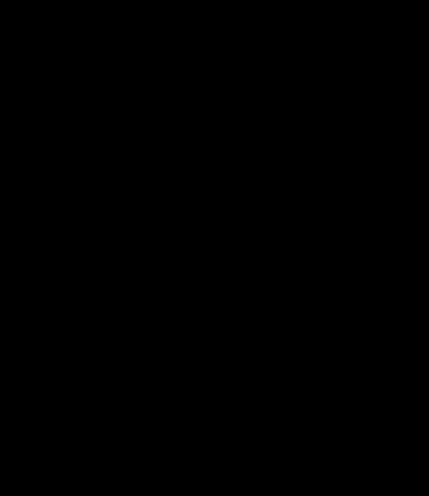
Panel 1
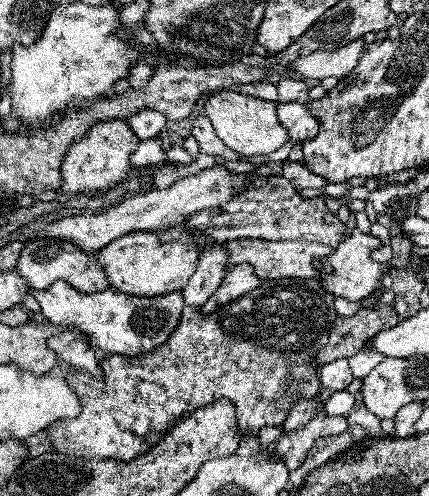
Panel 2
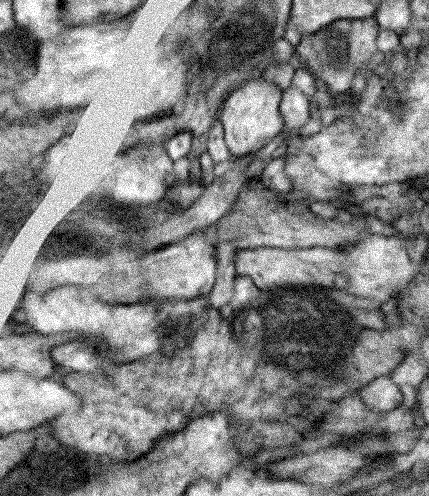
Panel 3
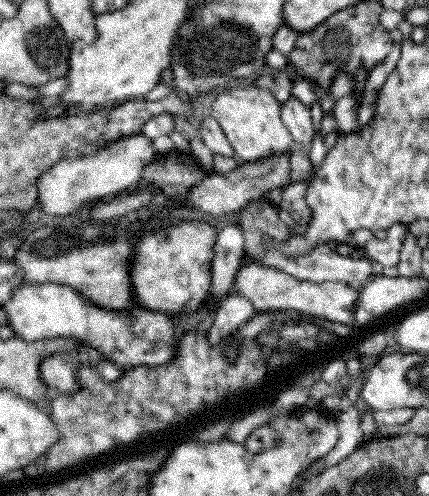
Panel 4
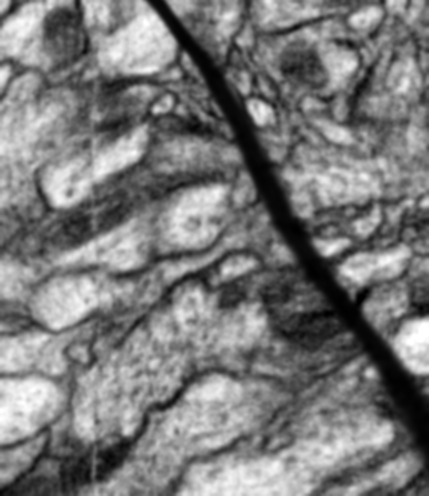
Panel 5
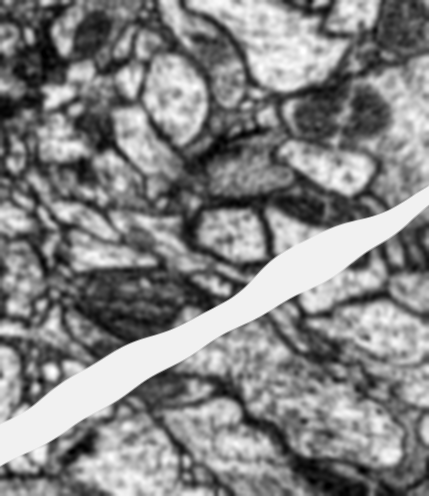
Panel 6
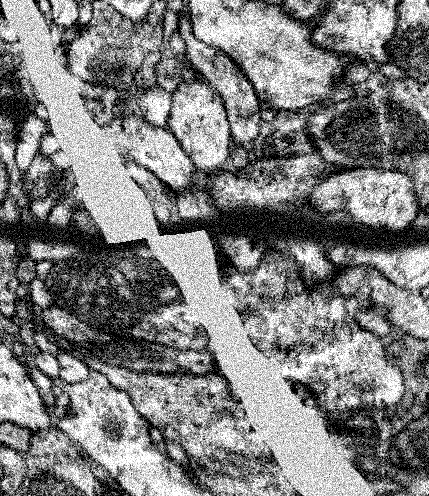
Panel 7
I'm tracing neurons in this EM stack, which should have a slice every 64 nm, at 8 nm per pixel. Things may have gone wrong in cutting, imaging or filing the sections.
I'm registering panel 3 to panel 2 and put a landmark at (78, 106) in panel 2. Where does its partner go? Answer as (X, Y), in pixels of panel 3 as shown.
(70, 111)

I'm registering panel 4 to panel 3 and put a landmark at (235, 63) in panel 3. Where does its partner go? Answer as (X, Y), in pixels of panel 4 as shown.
(215, 69)

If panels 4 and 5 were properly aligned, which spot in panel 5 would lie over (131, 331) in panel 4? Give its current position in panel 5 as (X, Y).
(135, 289)

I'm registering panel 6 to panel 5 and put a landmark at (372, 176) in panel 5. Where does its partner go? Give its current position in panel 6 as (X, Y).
(35, 128)

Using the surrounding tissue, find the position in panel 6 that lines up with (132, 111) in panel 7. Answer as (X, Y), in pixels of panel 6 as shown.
(107, 84)

